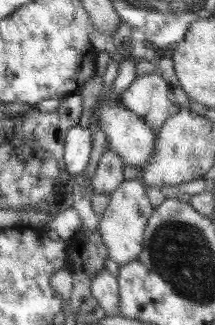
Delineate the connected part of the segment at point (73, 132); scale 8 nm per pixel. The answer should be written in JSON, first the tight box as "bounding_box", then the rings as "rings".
{"bounding_box":[63,124,91,177],"rings":[[[77,124],[69,128],[66,134],[63,160],[65,170],[73,177],[81,174],[87,167],[89,153],[91,153],[91,135],[89,135],[91,128]]]}

